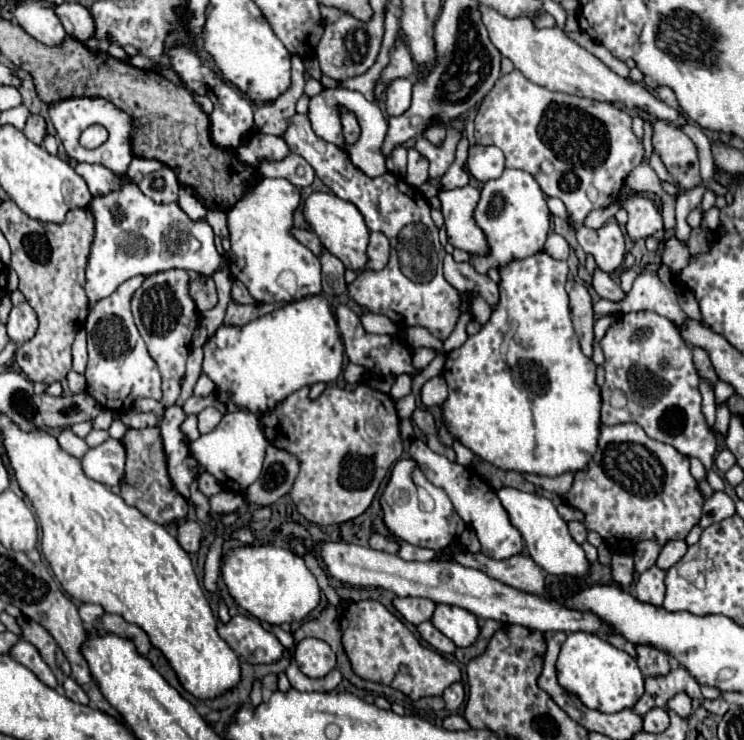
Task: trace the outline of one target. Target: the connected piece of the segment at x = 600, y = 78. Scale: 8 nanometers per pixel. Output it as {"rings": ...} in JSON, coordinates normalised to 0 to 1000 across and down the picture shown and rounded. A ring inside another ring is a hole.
{"rings":[[[645,8],[645,16],[648,16],[648,27],[651,27],[651,35],[656,38],[661,59],[675,70],[677,78],[685,78],[691,84],[694,95],[699,95],[718,114],[731,116],[742,124],[761,124],[761,127],[772,127],[772,130],[782,130],[782,132],[793,132],[804,138],[823,138],[823,141],[831,138],[847,149],[868,151],[874,159],[892,162],[909,173],[917,173],[922,168],[922,159],[911,149],[887,138],[863,114],[847,111],[844,105],[836,105],[828,97],[823,97],[788,65],[782,65],[777,57],[763,51],[750,35],[723,41],[718,30],[707,22],[685,27],[653,8]]]}

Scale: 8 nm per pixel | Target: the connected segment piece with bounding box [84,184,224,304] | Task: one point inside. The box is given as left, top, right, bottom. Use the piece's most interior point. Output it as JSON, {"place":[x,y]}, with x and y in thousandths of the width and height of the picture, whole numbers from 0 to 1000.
{"place":[180,318]}

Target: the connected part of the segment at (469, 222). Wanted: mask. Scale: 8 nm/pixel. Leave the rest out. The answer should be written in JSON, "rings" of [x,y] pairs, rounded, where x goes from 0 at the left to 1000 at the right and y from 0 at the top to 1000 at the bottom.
{"rings":[[[629,249],[610,257],[589,257],[589,268],[591,284],[597,289],[602,327],[610,335],[626,338],[632,343],[651,343],[651,338],[656,338],[653,319],[634,295],[645,257]]]}

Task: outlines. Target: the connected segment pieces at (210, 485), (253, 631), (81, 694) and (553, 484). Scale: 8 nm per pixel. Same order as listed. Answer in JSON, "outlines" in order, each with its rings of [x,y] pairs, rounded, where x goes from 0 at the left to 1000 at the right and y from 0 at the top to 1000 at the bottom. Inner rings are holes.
{"outlines":[[[[280,638],[266,641],[266,657],[269,657],[269,665],[277,668],[277,670],[288,670],[288,668],[296,665],[293,649],[288,649],[288,643],[282,643]]],[[[320,830],[306,843],[293,841],[293,857],[323,889],[336,897],[371,895],[382,881],[374,862],[355,851],[339,832]]],[[[89,916],[89,919],[86,919],[86,935],[89,935],[89,941],[91,941],[94,946],[99,946],[99,949],[105,949],[105,951],[118,951],[116,935],[108,930],[108,924],[102,924],[99,916]]],[[[761,638],[761,641],[753,641],[753,643],[720,643],[720,641],[707,641],[707,649],[715,651],[718,657],[726,657],[742,668],[750,668],[750,670],[758,670],[763,662],[766,662],[766,654],[769,654],[769,646],[772,641]]]]}

